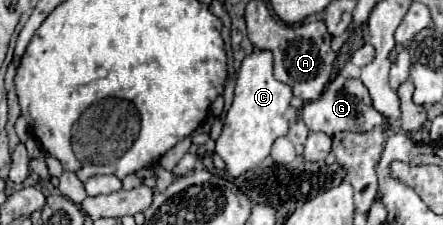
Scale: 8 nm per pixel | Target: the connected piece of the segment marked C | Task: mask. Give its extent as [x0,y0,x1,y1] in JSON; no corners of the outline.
[216,50,292,176]

